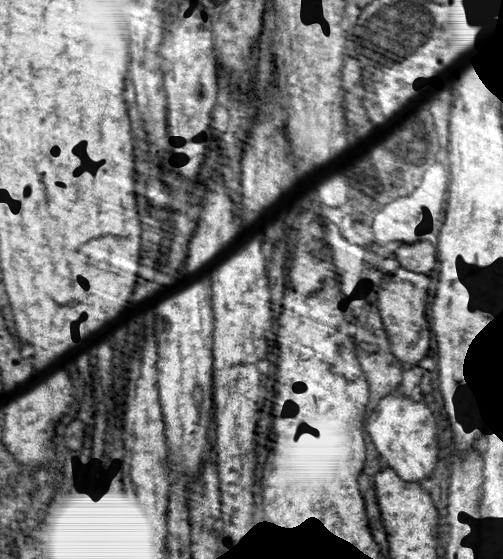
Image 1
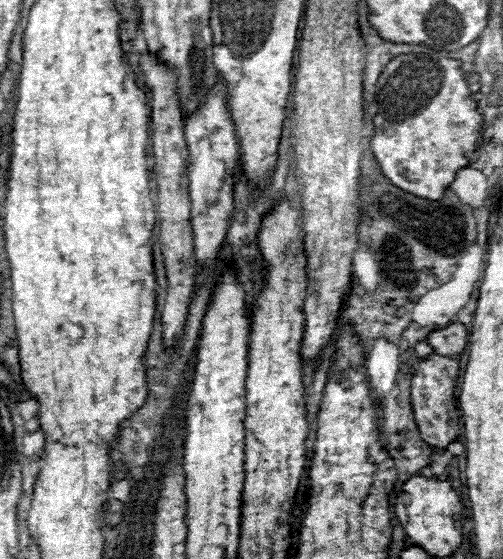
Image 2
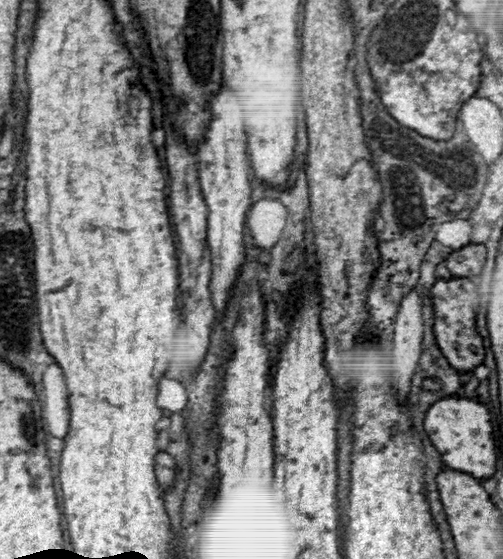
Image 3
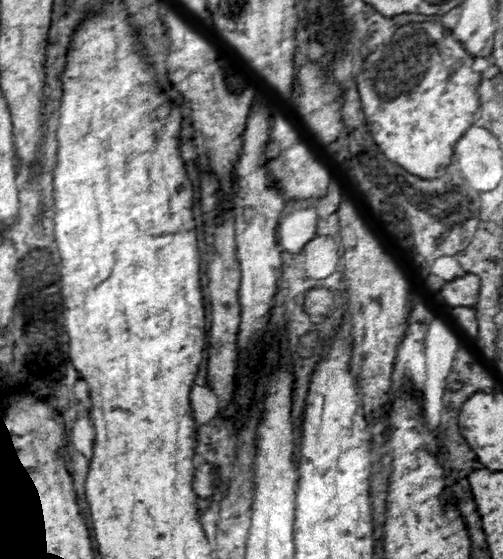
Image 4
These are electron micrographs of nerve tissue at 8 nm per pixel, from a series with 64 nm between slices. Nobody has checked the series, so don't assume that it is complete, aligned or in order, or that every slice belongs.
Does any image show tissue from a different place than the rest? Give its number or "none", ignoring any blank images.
none

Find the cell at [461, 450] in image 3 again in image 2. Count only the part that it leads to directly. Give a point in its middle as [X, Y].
[430, 511]

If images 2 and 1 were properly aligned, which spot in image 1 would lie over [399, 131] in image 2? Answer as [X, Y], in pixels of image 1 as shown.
[384, 81]

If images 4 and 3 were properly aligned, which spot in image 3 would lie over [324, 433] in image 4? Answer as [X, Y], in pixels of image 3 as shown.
[293, 427]

